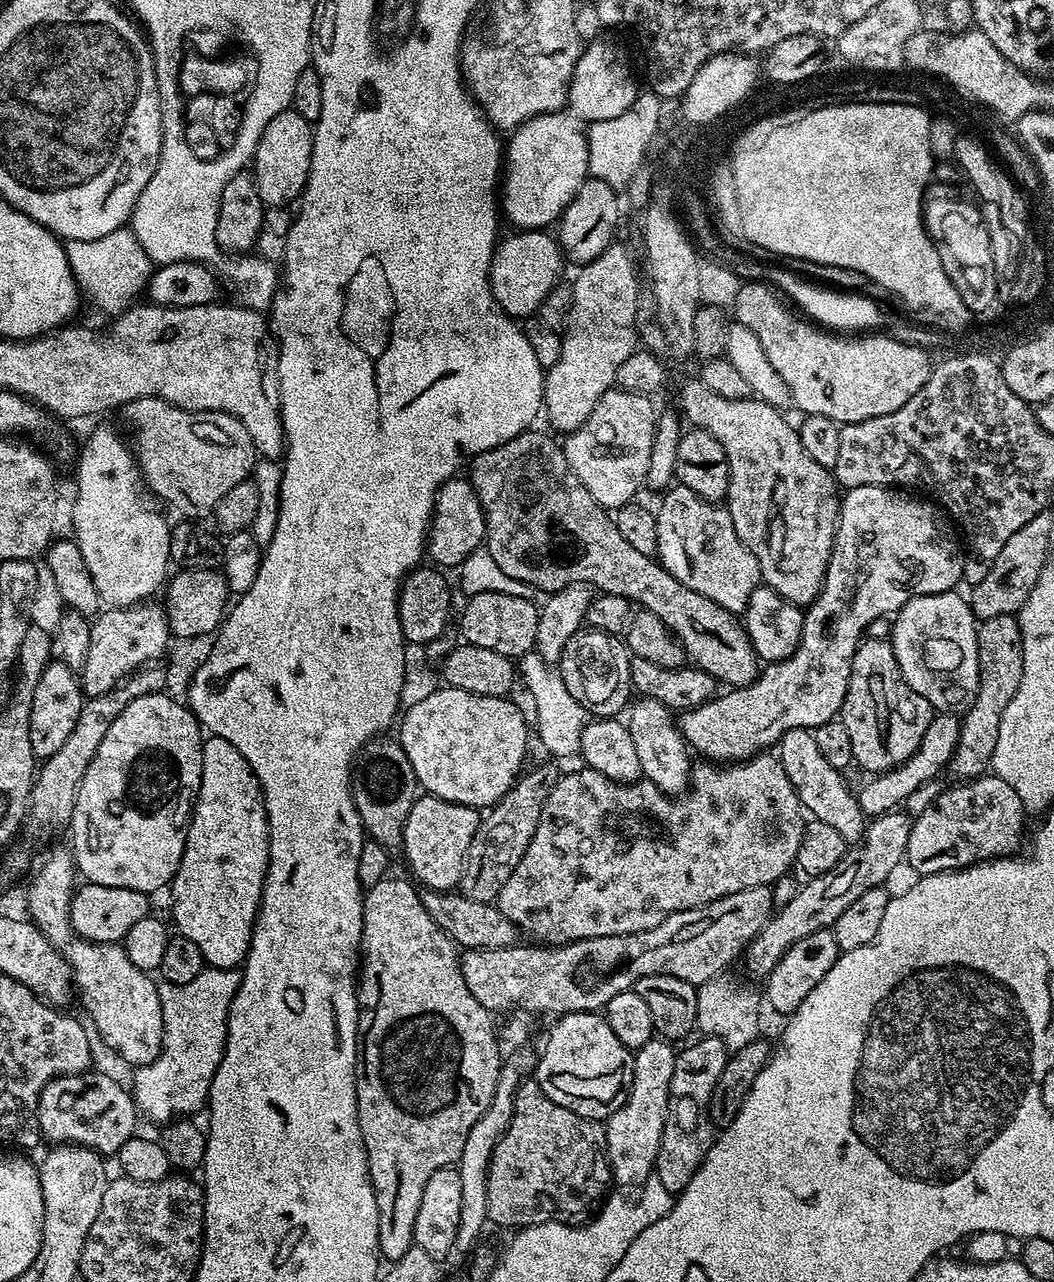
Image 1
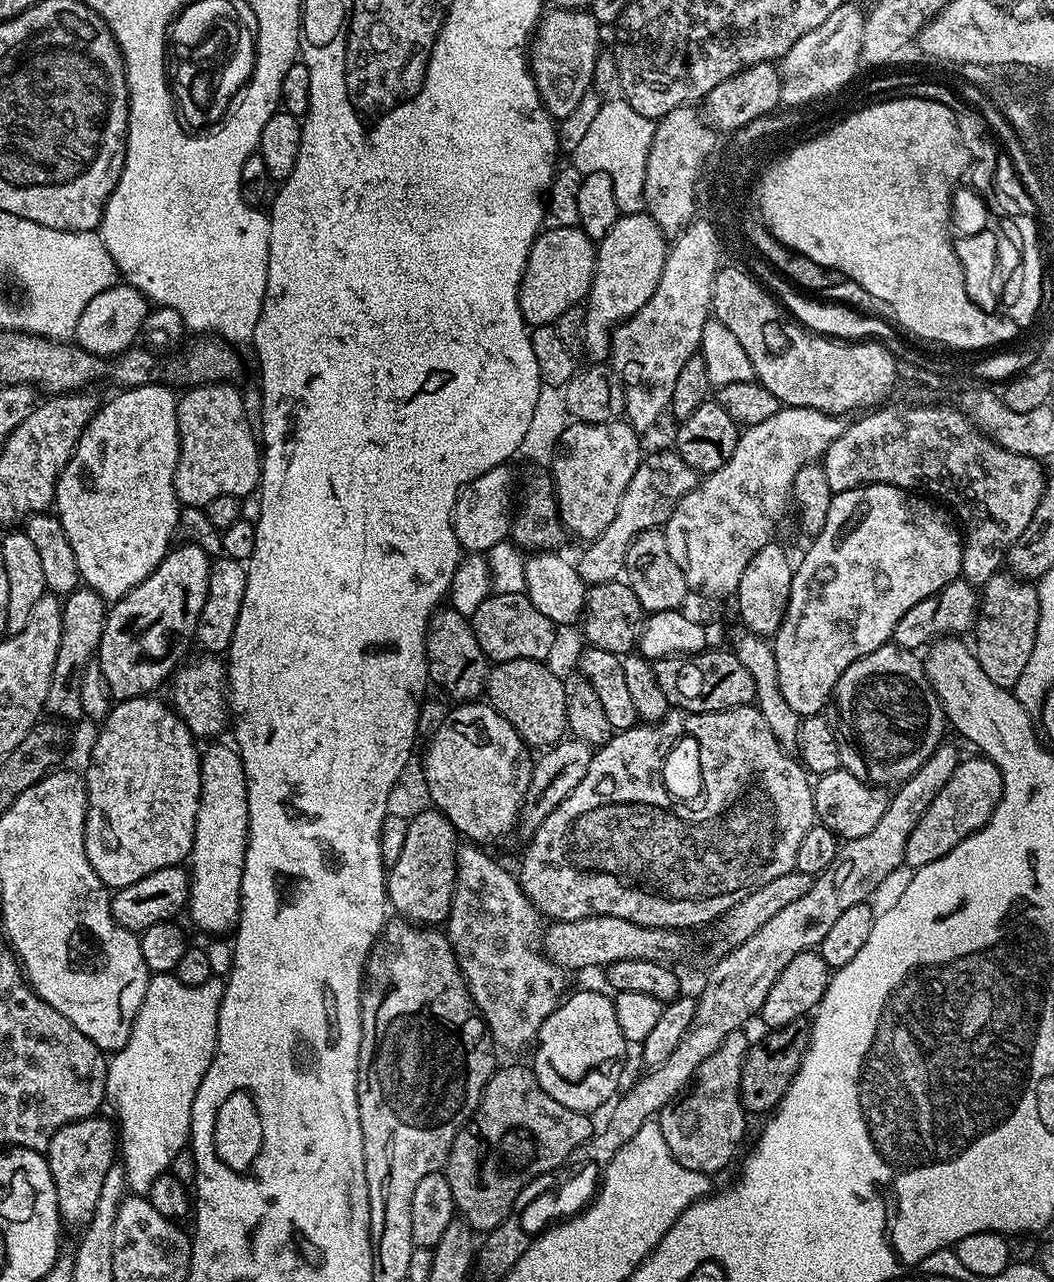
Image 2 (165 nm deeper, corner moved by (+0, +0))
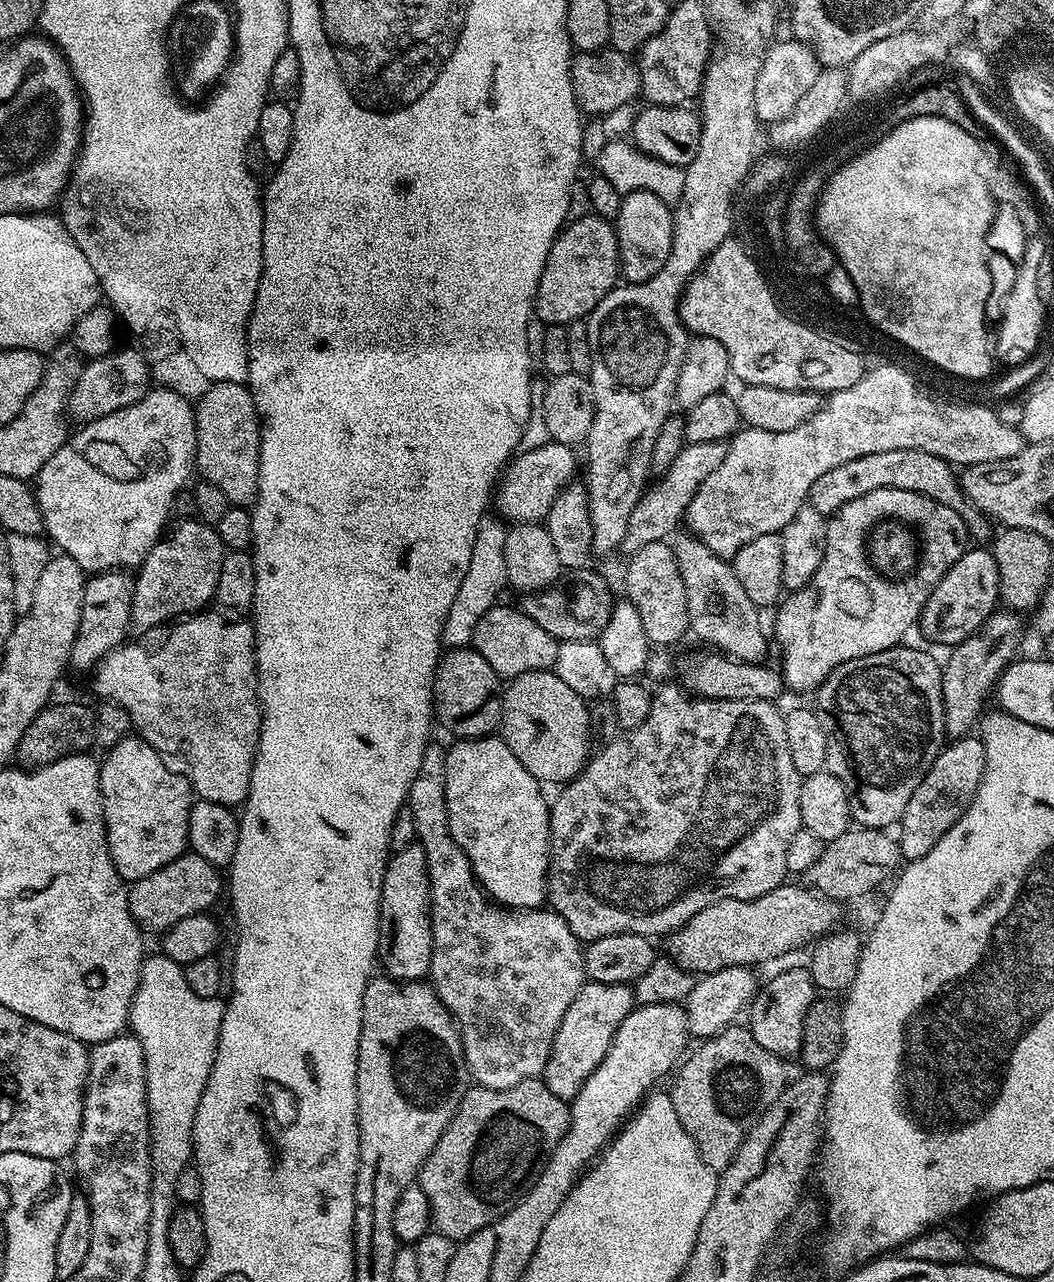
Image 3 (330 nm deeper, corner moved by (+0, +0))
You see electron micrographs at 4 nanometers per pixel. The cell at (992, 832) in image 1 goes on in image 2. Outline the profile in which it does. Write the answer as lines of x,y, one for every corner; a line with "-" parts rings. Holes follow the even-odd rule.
976,754
973,760
961,759
959,766
950,774
950,782
938,790
934,802
922,814
920,821
914,826
910,838
906,842
904,864
915,870
950,854
960,840
964,840
972,832
976,832
989,820
1002,794
1002,774
994,762
983,755

